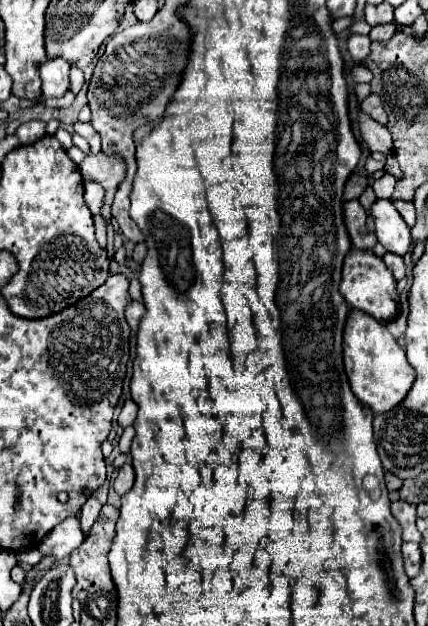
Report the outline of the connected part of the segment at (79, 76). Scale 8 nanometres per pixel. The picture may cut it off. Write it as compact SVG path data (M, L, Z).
M71 67L71 71L69 71L69 91L79 93L81 85L83 85L83 71Z

